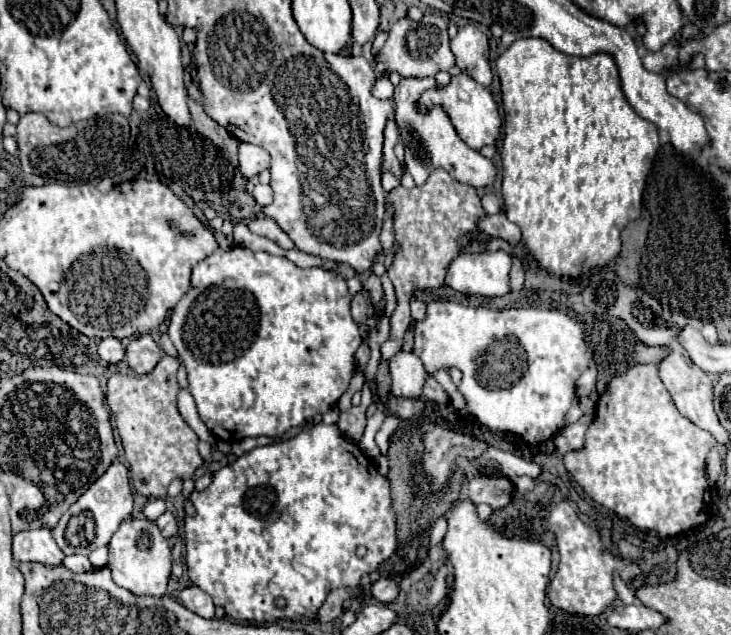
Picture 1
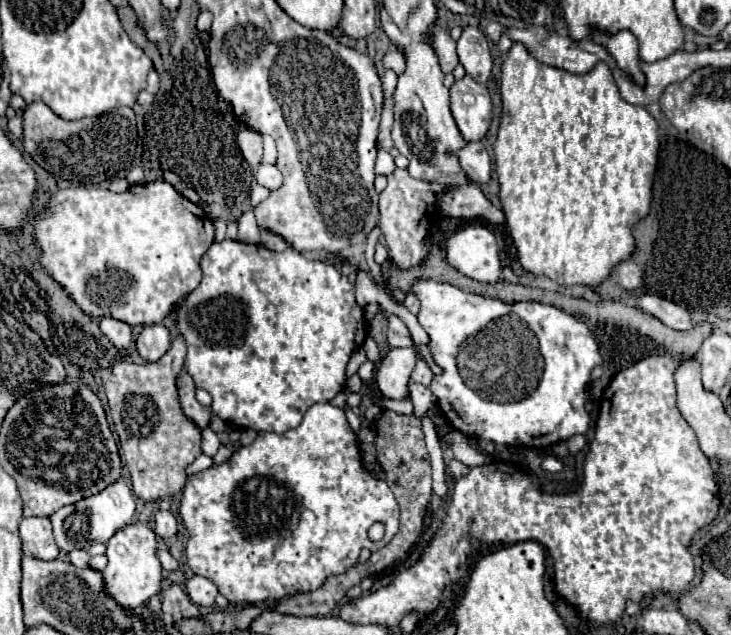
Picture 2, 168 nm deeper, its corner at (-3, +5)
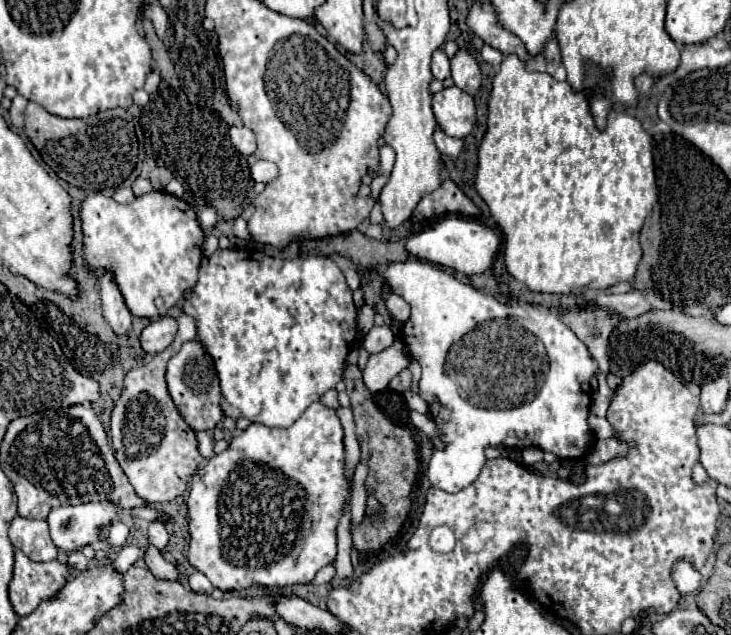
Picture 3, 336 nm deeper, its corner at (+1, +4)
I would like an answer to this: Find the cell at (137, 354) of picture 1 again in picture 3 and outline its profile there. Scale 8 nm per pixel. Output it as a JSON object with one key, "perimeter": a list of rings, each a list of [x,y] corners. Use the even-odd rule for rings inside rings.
{"perimeter":[[[163,317],[163,319],[149,323],[141,333],[143,351],[149,355],[157,355],[159,351],[171,345],[175,331],[177,331],[177,321],[171,317]]]}

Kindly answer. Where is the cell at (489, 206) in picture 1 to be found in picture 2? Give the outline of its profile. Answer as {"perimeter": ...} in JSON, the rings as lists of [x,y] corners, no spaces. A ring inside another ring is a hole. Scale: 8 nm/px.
{"perimeter":[[[467,142],[461,150],[455,152],[455,156],[459,158],[459,164],[465,170],[465,174],[469,176],[469,180],[473,180],[477,184],[489,182],[491,162],[489,162],[489,154],[487,154],[483,142]]]}

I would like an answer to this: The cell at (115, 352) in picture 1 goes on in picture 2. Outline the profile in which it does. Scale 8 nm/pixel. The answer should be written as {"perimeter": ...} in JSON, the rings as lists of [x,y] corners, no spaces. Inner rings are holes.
{"perimeter":[[[103,316],[101,330],[103,330],[103,334],[107,334],[107,338],[111,338],[111,342],[117,348],[127,348],[131,344],[133,332],[131,332],[131,326],[127,322],[121,322],[121,320],[111,318],[111,316]]]}

